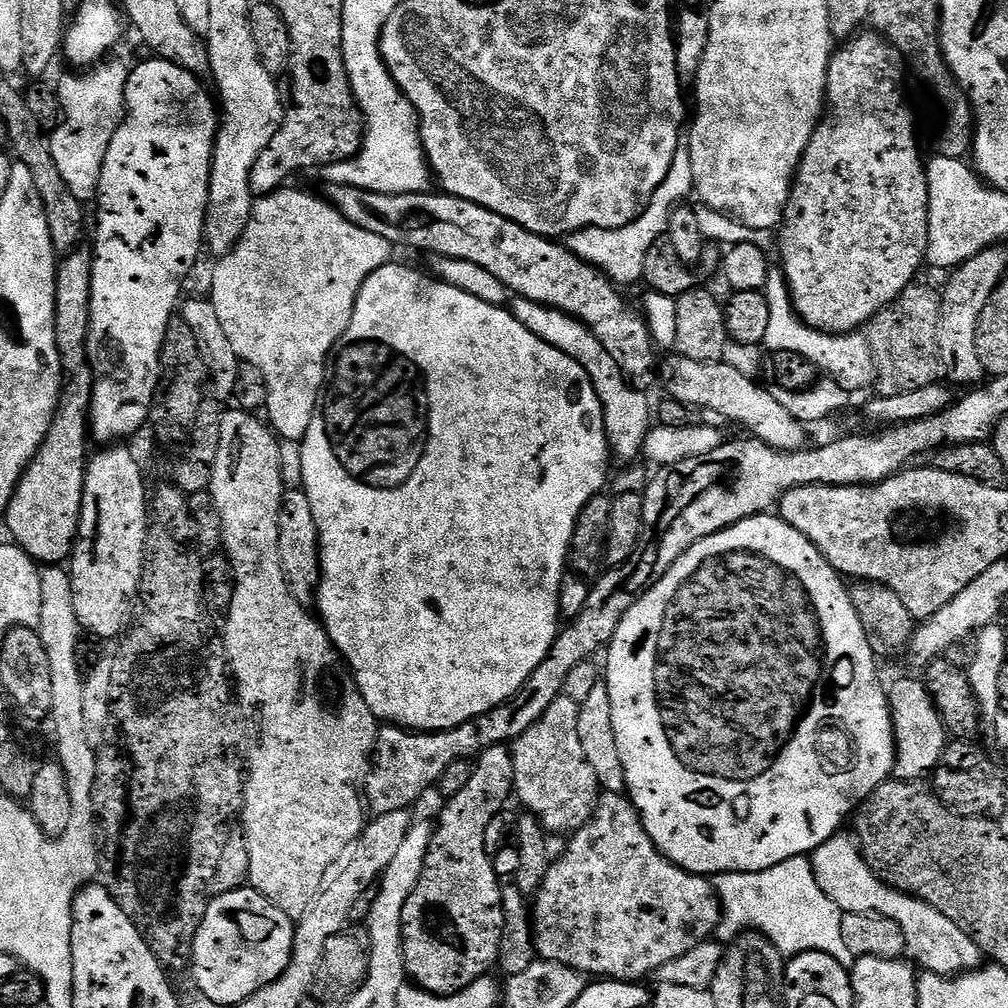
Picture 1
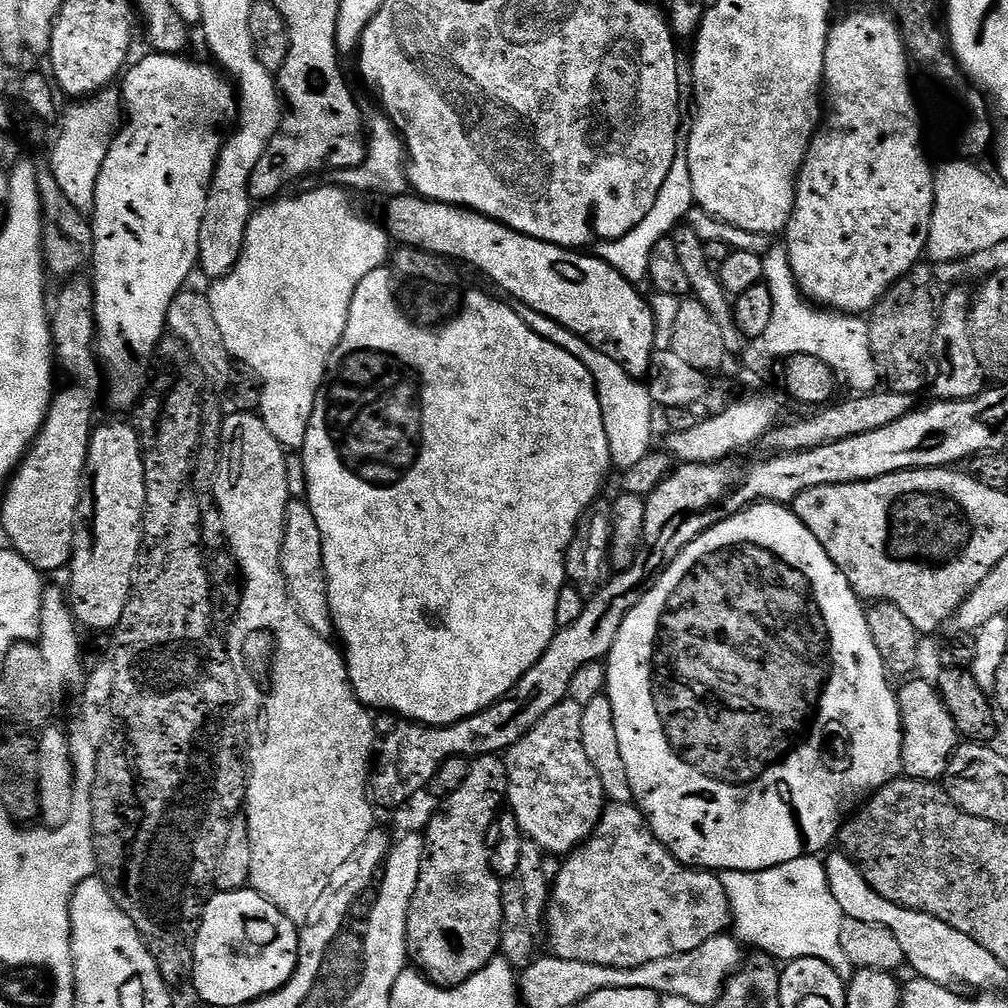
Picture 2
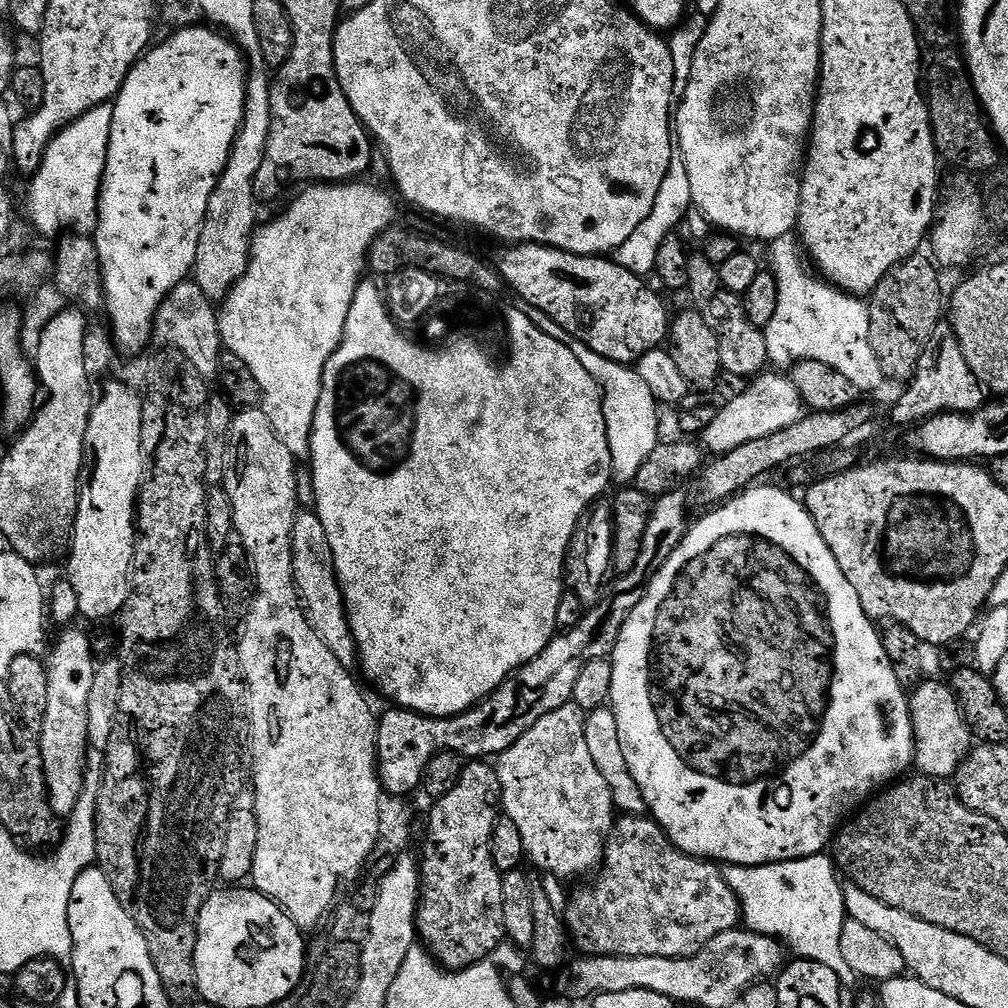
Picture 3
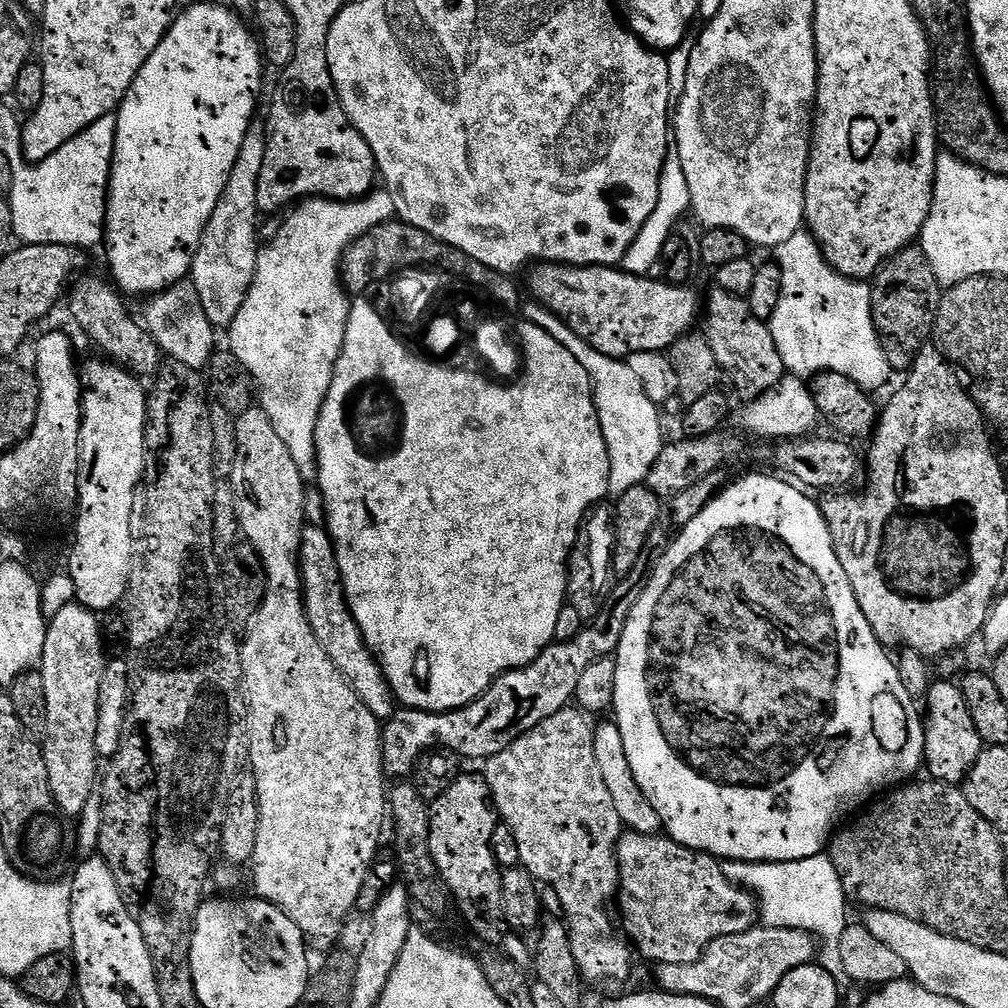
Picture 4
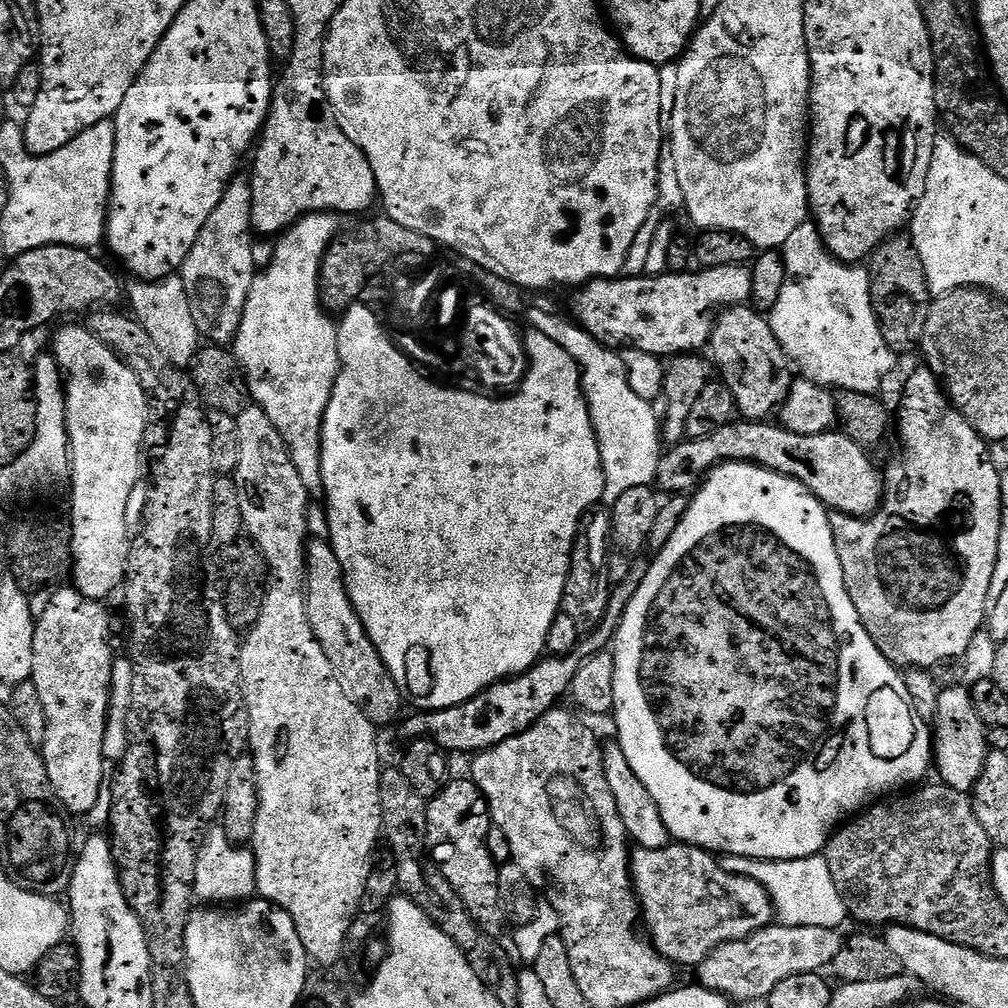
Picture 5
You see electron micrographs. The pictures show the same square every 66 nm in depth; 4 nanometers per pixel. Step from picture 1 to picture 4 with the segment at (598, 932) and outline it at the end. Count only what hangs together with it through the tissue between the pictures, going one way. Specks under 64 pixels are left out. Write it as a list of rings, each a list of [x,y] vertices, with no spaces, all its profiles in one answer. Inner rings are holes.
[[[625,831],[616,847],[616,857],[620,863],[618,905],[623,935],[631,941],[639,955],[641,952],[646,959],[653,960],[653,965],[694,962],[704,953],[706,946],[710,946],[710,942],[757,927],[756,897],[726,878],[726,874],[722,874],[722,863],[715,856],[690,850],[664,834],[651,836]]]

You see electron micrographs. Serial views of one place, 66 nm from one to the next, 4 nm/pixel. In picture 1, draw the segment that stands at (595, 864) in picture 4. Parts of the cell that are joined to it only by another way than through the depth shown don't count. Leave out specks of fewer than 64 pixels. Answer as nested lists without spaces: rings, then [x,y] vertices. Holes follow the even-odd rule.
[[[561,696],[511,745],[514,762],[514,796],[539,820],[548,834],[574,834],[592,819],[602,789],[578,738],[580,705]]]

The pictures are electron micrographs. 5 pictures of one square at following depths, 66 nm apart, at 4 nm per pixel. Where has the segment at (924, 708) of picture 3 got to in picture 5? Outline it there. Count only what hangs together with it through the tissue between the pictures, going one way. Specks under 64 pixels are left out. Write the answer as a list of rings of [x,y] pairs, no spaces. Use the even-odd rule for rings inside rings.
[[[964,686],[941,688],[932,741],[934,772],[940,775],[937,776],[939,783],[959,792],[971,793],[978,778],[982,778],[982,766],[986,766],[989,751],[986,730],[982,718],[978,718],[978,710],[974,710],[971,691]]]

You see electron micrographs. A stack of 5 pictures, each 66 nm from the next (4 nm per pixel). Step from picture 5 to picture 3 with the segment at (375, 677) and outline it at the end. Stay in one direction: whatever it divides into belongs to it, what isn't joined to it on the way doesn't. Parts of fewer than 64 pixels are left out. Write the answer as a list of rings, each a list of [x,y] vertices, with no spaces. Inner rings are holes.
[[[297,511],[292,531],[292,566],[294,586],[300,595],[304,616],[310,622],[310,630],[314,630],[318,638],[322,638],[323,644],[330,649],[330,654],[334,654],[334,658],[338,658],[342,667],[355,669],[358,653],[354,634],[350,630],[348,612],[344,608],[344,595],[336,577],[334,550],[330,550],[330,538],[326,538],[326,526],[322,526],[319,511]]]

